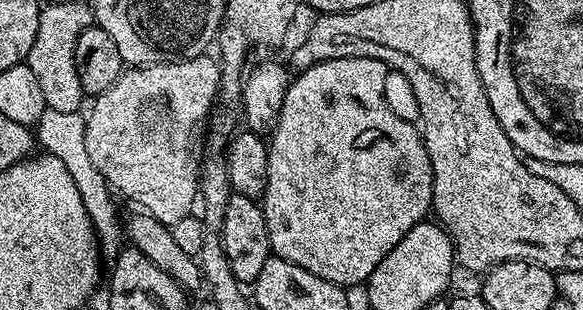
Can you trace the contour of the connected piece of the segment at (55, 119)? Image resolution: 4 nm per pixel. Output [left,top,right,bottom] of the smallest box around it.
[34,107,122,258]

